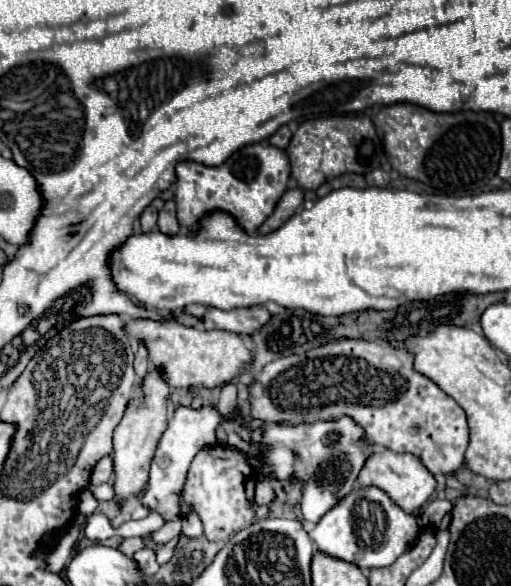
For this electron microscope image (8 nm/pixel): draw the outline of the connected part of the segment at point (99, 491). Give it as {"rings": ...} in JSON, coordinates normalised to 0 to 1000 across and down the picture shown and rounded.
{"rings":[[[207,824],[207,828],[188,828],[176,826],[174,829],[176,841],[192,852],[192,855],[215,855],[223,848],[223,838],[219,838],[219,824]]]}

